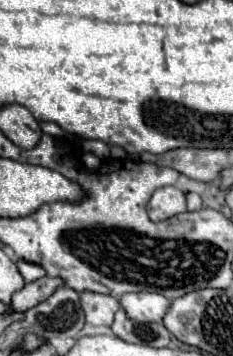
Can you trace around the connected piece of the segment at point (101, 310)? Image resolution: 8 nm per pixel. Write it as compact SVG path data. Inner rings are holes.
M92 291L80 293L80 303L86 313L88 325L112 325L114 315L120 309L120 303L116 297L92 293Z

